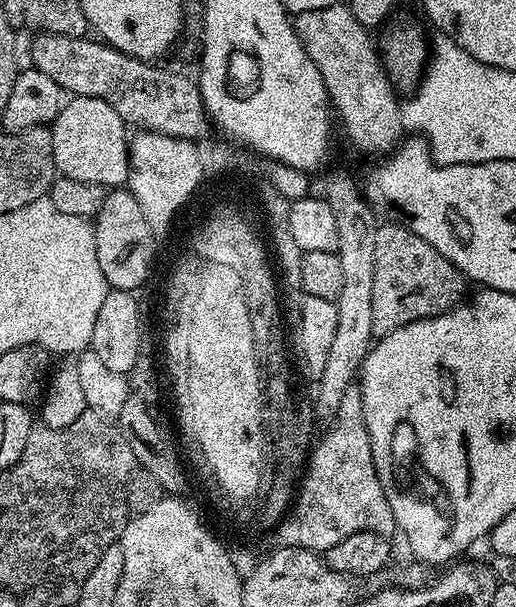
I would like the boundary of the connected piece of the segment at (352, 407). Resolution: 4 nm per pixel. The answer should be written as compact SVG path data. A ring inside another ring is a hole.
M352 386L342 397L342 403L338 405L336 414L332 416L327 427L324 440L311 448L310 458L294 499L296 531L300 534L299 546L305 547L307 551L327 553L334 549L334 545L338 545L338 541L346 541L346 537L351 537L353 533L369 531L389 537L395 536L398 528L394 509L390 509L390 501L386 501L382 481L378 481L378 473L374 469L374 453L370 449L370 433L366 429L359 386Z

